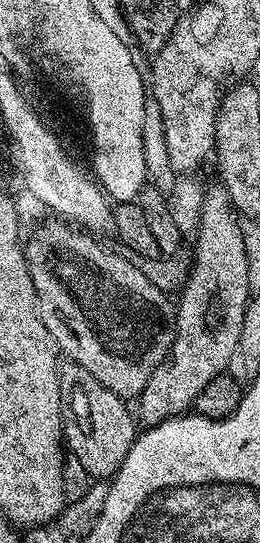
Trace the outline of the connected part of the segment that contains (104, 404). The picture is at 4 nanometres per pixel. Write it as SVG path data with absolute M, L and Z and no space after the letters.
M66 364L58 371L60 376L60 404L62 405L62 436L67 451L88 471L91 479L109 480L114 477L124 456L132 448L136 437L135 415L127 403L116 392L104 388L92 372Z

